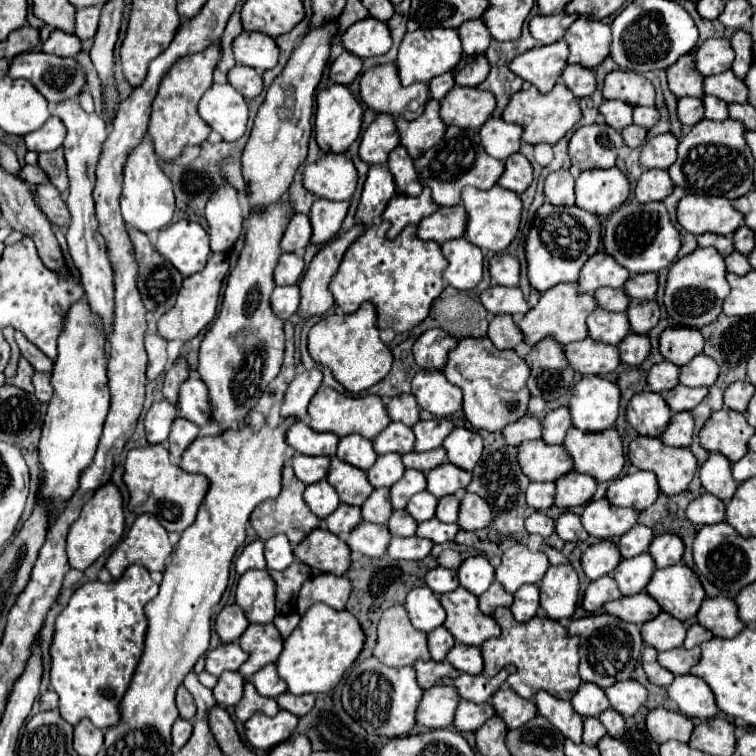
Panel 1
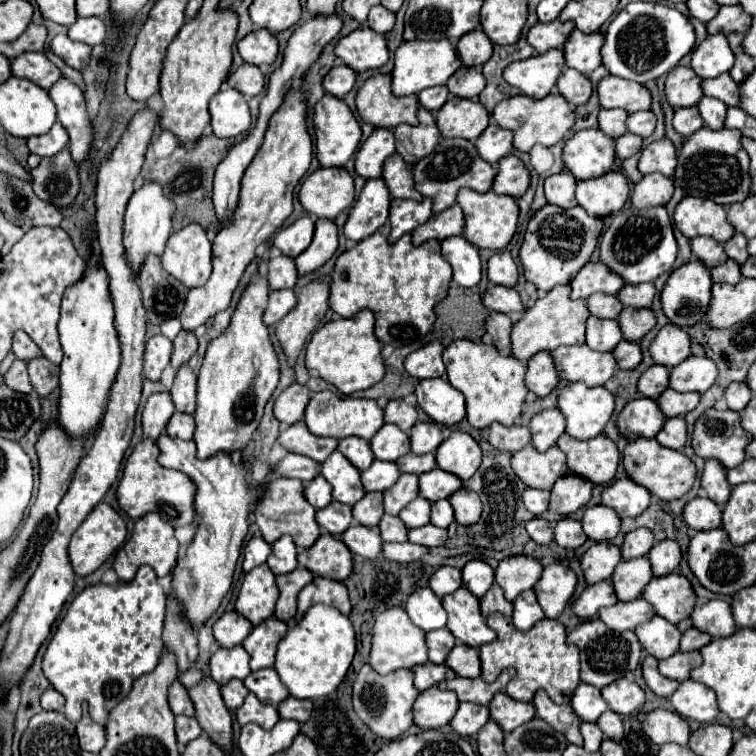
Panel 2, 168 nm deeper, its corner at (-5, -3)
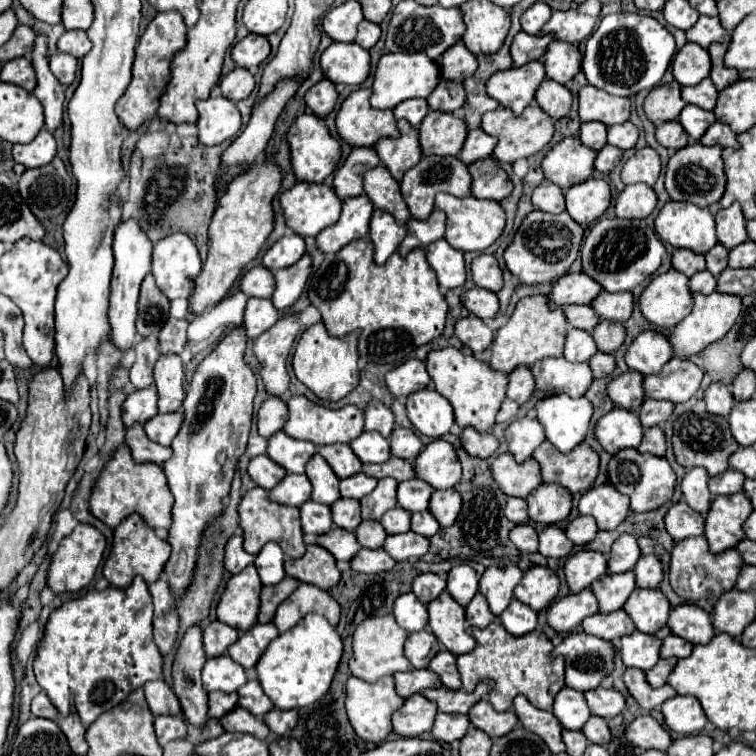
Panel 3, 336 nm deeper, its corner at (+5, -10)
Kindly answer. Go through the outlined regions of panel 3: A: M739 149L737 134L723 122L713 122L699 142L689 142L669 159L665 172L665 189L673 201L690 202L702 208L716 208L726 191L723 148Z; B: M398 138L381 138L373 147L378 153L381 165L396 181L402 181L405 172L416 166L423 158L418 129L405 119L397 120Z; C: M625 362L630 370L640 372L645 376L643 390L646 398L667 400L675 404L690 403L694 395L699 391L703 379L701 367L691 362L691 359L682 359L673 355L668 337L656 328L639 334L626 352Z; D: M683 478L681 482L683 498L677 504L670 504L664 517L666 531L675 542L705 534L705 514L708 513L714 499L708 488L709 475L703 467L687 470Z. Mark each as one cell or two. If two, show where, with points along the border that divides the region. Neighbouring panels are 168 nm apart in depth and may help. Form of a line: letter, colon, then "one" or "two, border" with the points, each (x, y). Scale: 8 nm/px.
A: two, border (699, 142), (706, 145), (718, 144), (723, 147)
B: one
C: two, border (673, 355), (660, 370), (656, 373), (650, 373), (645, 377)
D: two, border (682, 500), (691, 508), (704, 515)

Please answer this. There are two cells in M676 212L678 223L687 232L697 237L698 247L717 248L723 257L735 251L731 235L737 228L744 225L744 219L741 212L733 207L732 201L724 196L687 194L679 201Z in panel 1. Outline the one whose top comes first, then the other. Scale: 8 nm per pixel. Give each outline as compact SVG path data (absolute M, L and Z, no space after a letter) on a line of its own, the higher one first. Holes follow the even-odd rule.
M687 194L676 212L678 223L695 237L709 232L731 236L744 225L741 212L724 196Z
M709 232L700 234L697 236L698 247L714 247L718 252L727 257L728 254L732 254L735 251L734 242L731 236L725 236L721 234L715 234Z

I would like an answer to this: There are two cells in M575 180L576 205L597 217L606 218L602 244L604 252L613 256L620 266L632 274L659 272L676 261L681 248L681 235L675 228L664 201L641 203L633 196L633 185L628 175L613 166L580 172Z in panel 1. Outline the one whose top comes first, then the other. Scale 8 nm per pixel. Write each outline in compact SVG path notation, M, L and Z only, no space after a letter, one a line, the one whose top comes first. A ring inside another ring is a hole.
M613 166L580 172L575 180L576 205L597 217L608 218L633 196L628 175Z
M633 197L606 218L602 244L604 252L613 256L620 266L632 274L659 272L676 261L681 248L681 235L675 228L664 201L641 203Z

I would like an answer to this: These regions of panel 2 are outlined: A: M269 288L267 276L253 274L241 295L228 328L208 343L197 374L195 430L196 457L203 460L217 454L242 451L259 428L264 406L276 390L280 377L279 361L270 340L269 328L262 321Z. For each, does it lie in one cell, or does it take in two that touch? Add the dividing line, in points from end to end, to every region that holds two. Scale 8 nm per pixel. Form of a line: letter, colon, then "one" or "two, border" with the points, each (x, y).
A: one

